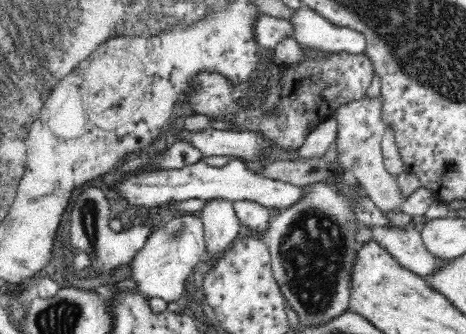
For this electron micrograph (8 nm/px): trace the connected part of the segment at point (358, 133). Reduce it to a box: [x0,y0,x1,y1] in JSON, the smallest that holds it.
[332,94,437,218]

